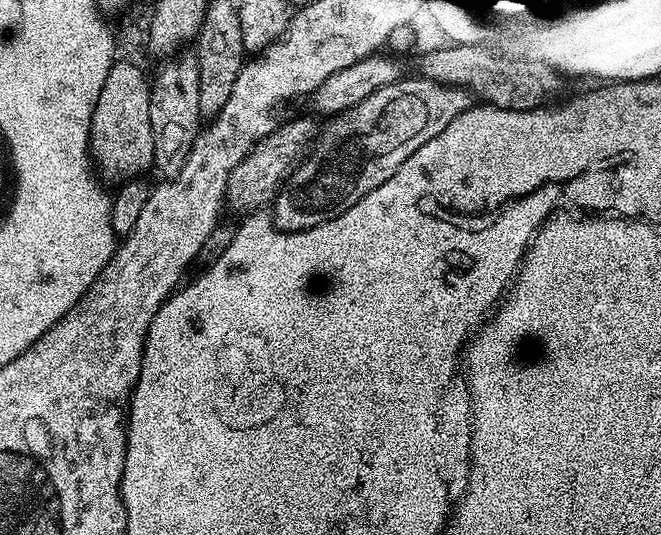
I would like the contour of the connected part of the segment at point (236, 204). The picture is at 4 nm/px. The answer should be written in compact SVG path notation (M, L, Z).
M296 118L277 125L266 138L248 152L246 158L228 176L225 201L239 214L256 214L267 209L283 187L284 178L297 167L319 135L320 124L312 118Z

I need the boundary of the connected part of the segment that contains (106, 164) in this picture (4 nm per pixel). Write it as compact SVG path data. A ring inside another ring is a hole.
M115 61L103 83L91 116L89 157L105 180L125 182L152 168L153 135L150 129L151 85L147 75L130 62ZM108 179L108 180L107 180Z

